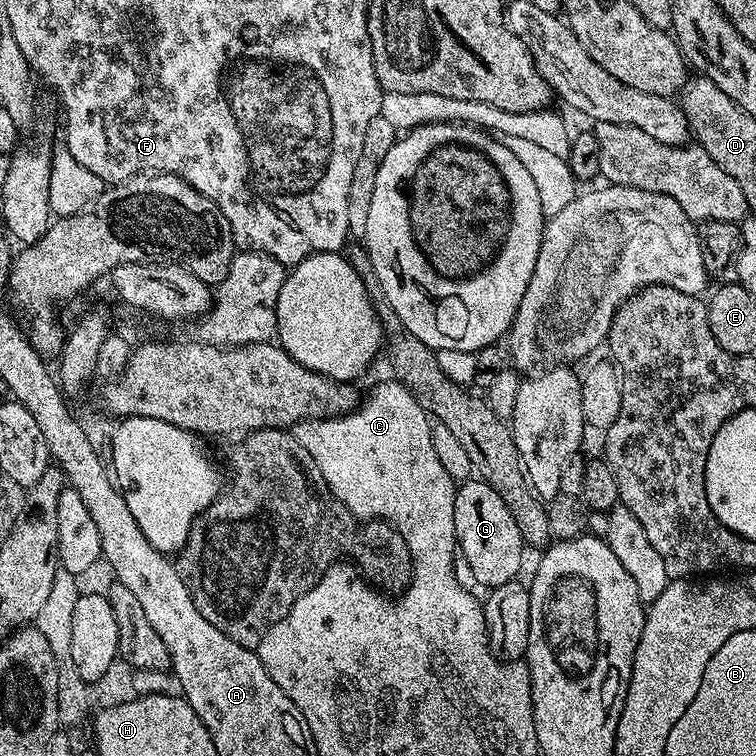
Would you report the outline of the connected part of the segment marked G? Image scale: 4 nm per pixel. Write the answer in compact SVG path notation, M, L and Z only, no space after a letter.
M471 478L456 489L454 498L454 530L459 555L468 563L472 576L484 587L491 590L506 582L517 579L524 564L526 545L518 530L518 522L514 522L514 514L494 494L494 490L486 481Z

